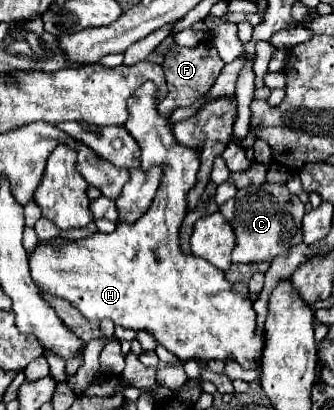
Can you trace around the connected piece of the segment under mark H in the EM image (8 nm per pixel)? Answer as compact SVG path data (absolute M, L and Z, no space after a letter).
M141 85L127 99L129 119L125 129L141 147L143 171L161 167L163 177L157 195L133 225L119 223L113 233L95 233L79 241L53 239L39 243L29 257L31 277L49 293L75 305L85 319L111 319L133 331L147 331L159 345L181 361L237 361L245 369L261 363L265 335L257 333L257 313L249 299L247 285L229 283L221 269L181 251L179 229L189 211L187 193L197 183L199 153L179 143L169 119L157 111L157 87Z

